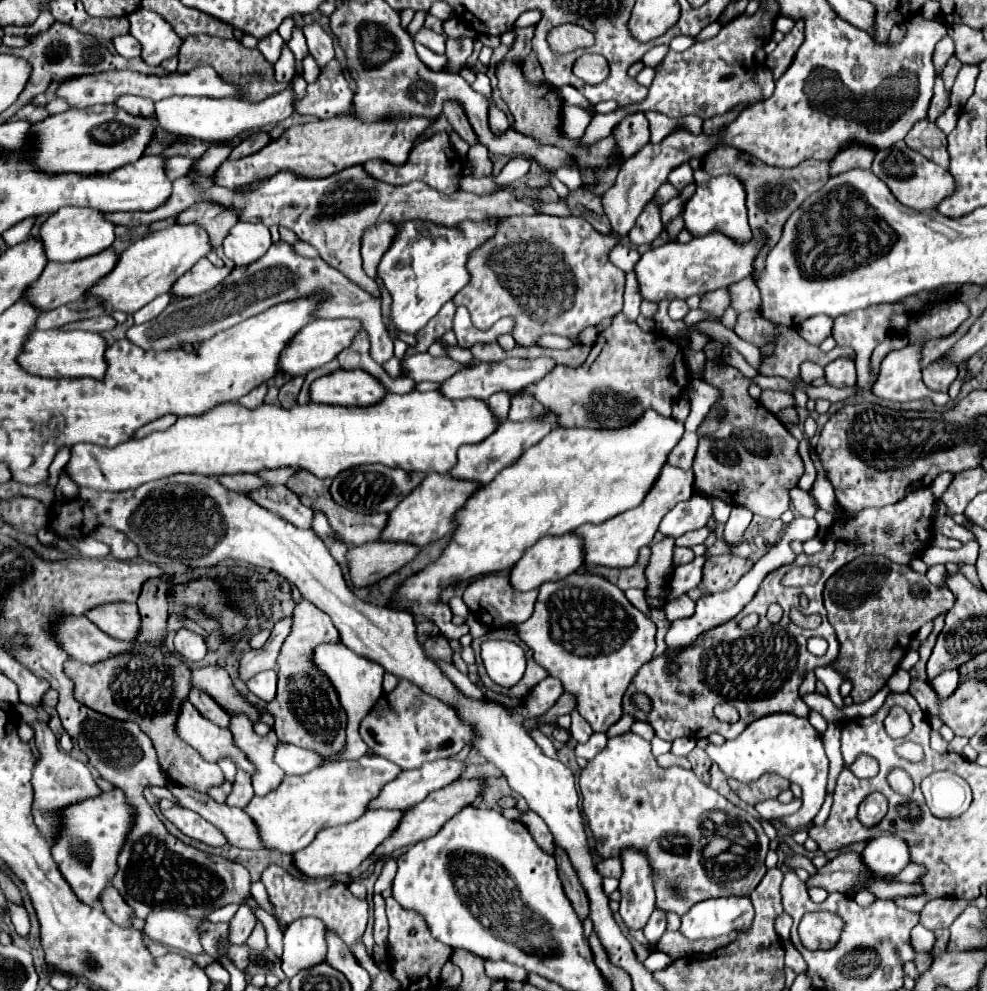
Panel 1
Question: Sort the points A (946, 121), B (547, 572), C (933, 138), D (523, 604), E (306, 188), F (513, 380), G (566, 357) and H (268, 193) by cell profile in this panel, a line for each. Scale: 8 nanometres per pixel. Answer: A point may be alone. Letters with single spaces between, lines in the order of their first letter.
A
B
C
D
E H
F
G

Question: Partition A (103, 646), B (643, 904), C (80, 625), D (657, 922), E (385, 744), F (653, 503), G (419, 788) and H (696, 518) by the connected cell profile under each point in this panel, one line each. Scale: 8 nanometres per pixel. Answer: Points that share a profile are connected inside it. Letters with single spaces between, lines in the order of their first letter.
A C
B
D
E
F
G
H

